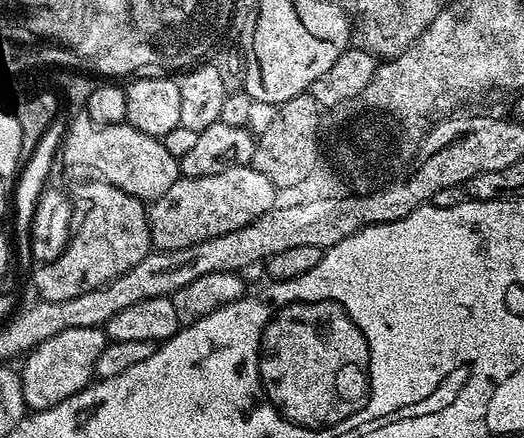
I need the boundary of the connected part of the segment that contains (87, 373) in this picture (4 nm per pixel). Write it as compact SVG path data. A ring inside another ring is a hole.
M71 327L71 331L59 331L59 335L43 339L39 347L24 354L20 362L22 365L19 365L19 376L26 410L50 409L84 389L94 380L95 359L99 359L99 351L103 351L106 344L104 328Z

